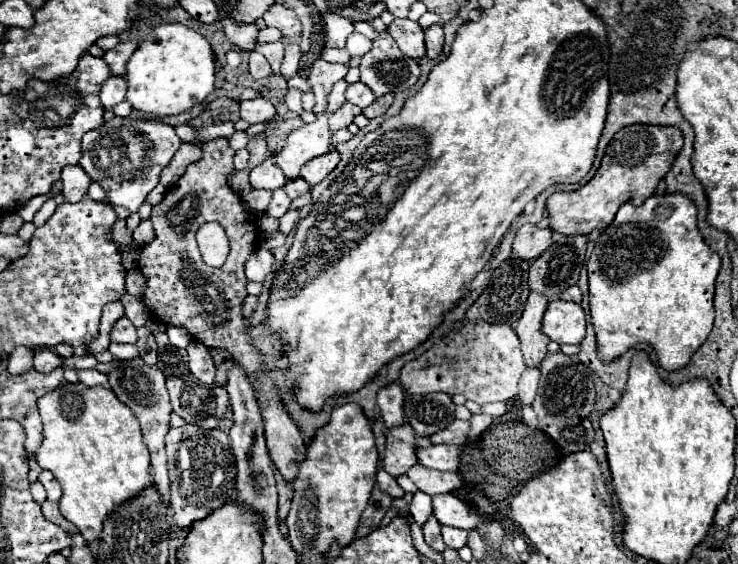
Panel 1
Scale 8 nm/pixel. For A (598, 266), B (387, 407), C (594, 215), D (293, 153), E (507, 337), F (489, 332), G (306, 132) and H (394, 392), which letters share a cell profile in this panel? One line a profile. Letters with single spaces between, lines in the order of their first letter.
A
B H
C
D G
E F

